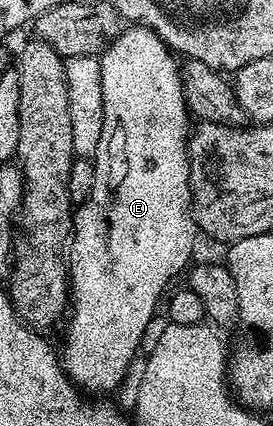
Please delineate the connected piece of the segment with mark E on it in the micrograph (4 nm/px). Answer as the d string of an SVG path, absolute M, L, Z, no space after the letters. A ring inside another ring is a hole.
M125 27L117 34L108 49L100 54L101 86L103 87L103 135L99 135L99 147L93 161L95 183L91 195L86 201L76 206L73 215L71 244L68 246L67 264L69 266L69 283L71 286L71 308L67 313L69 326L65 329L65 346L60 346L61 368L78 389L89 395L109 395L112 389L121 385L121 380L129 373L129 364L157 313L157 304L162 304L163 294L170 288L169 280L186 272L187 266L194 260L193 244L199 238L196 221L193 220L193 192L189 186L189 135L191 132L191 114L185 95L183 69L178 58L168 45L162 43L159 35L144 27Z

